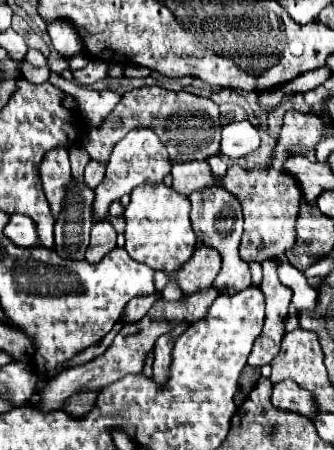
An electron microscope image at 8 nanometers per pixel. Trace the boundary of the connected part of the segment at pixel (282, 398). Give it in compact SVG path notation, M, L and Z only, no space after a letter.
M294 381L276 383L270 399L272 399L272 405L278 407L278 409L294 411L294 413L300 413L300 415L306 415L306 417L318 413L318 407L312 401L312 395L306 389L300 389Z

